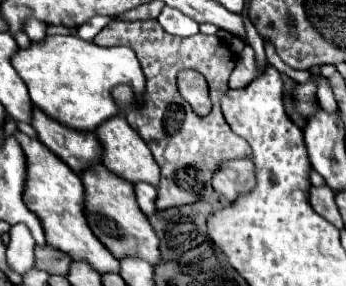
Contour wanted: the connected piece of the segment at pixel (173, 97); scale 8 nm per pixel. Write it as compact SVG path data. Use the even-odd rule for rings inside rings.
M113 20L93 38L93 42L99 46L129 46L137 54L139 64L145 72L147 90L142 107L138 106L132 89L127 85L116 86L113 98L123 108L129 126L137 130L139 136L147 142L161 168L161 184L157 188L159 210L195 204L199 200L211 198L215 194L211 180L221 162L251 158L251 146L229 128L219 108L219 100L229 90L229 76L237 64L237 58L233 50L217 36L195 34L189 38L179 38L167 34L157 20ZM187 68L201 72L209 82L213 110L207 116L199 116L179 94L177 74Z

